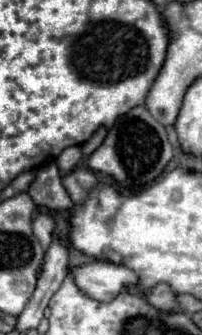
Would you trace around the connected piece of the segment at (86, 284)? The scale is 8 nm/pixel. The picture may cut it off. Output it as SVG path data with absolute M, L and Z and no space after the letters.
M85 264L69 270L77 286L99 302L109 302L121 292L131 292L137 286L137 274L131 268L117 264Z

